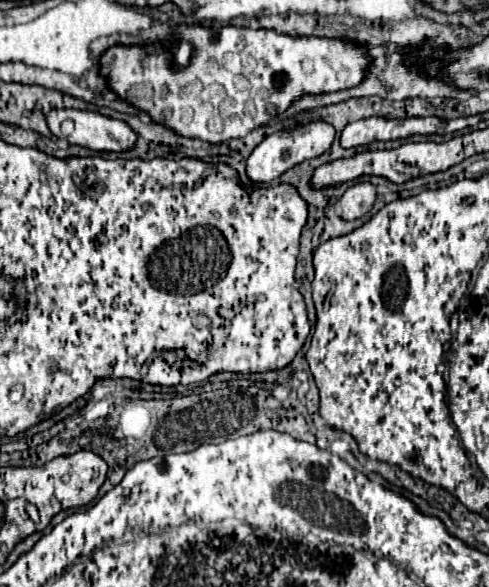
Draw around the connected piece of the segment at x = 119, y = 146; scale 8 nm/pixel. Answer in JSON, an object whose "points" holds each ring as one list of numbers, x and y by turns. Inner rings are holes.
{"points":[[50,110,46,114,46,122,56,138,96,152,124,152,126,148,134,146,134,132,130,132,130,126,122,124,120,120,106,118,98,112],[64,120,74,122,74,132,70,136,64,136,60,130]]}

